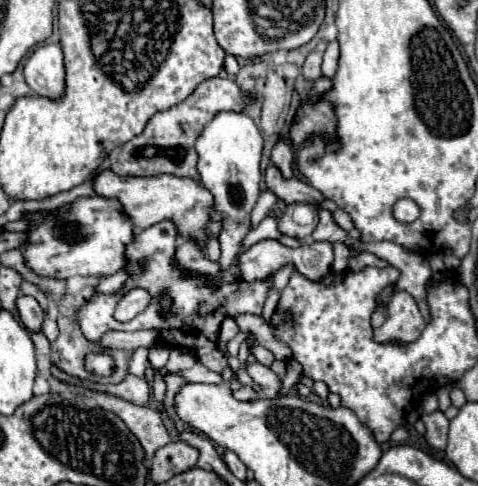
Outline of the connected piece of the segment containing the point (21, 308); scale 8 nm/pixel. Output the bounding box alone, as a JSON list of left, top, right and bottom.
[16,296,44,332]

